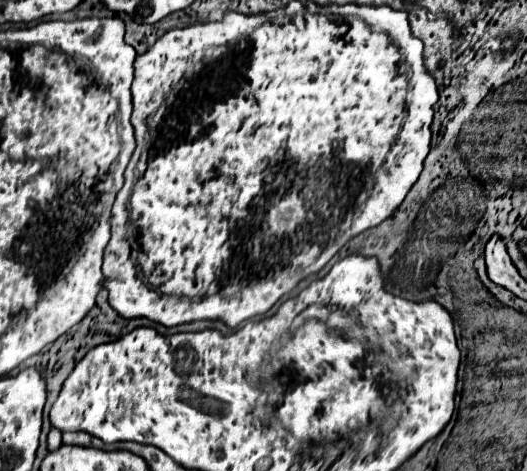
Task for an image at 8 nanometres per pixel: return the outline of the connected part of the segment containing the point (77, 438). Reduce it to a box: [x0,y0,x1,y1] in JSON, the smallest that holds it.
[63,433,95,447]

